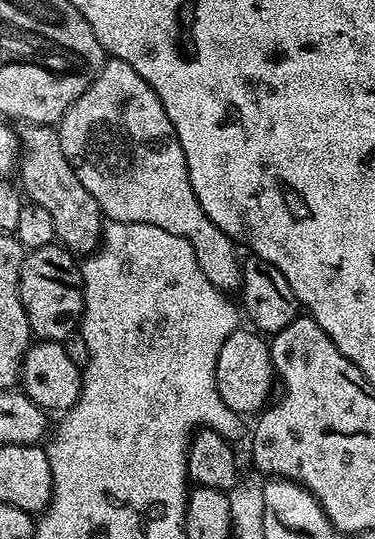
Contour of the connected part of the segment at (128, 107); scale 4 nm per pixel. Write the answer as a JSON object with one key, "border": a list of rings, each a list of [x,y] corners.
{"border":[[[108,58],[97,77],[69,105],[57,124],[59,144],[65,157],[73,165],[73,173],[77,173],[77,181],[85,185],[86,191],[97,201],[99,210],[113,223],[140,223],[141,225],[157,225],[157,229],[165,229],[165,233],[173,233],[177,237],[185,237],[193,245],[193,253],[197,257],[197,265],[218,291],[224,293],[238,292],[243,282],[241,255],[238,255],[237,244],[201,209],[197,201],[197,193],[193,193],[193,185],[189,181],[189,165],[185,157],[185,149],[181,149],[181,141],[173,129],[173,121],[169,121],[169,113],[165,113],[165,105],[157,97],[150,85],[129,65],[120,59]]]}

